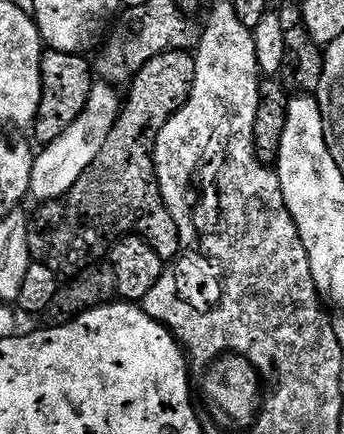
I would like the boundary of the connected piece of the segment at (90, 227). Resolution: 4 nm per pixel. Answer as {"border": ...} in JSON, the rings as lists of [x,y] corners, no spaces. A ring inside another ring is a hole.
{"border":[[[167,51],[148,61],[129,84],[130,96],[125,96],[124,106],[118,112],[116,125],[112,125],[112,133],[108,133],[108,141],[104,149],[96,155],[96,161],[80,173],[80,181],[68,189],[59,199],[48,199],[35,215],[29,216],[28,245],[33,262],[48,265],[52,273],[60,277],[79,275],[92,263],[101,262],[114,247],[116,240],[123,235],[134,232],[148,241],[156,253],[160,253],[163,261],[174,261],[179,258],[182,242],[178,236],[178,226],[174,224],[172,213],[163,203],[158,178],[154,172],[154,142],[172,116],[187,103],[195,83],[195,59],[191,52]]]}

